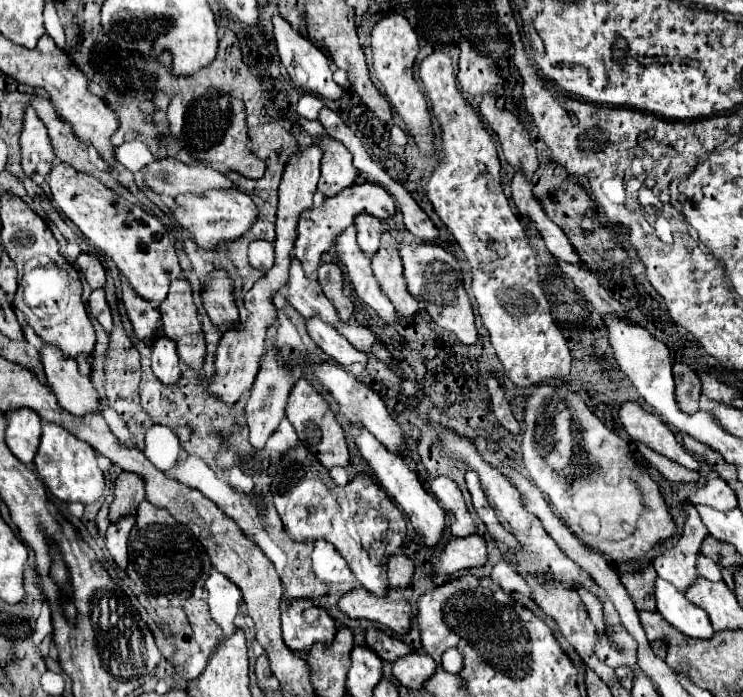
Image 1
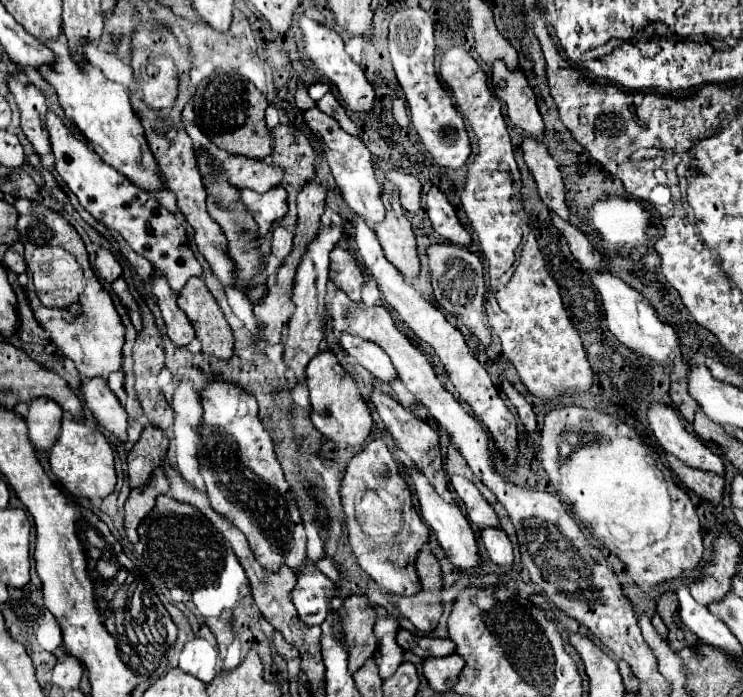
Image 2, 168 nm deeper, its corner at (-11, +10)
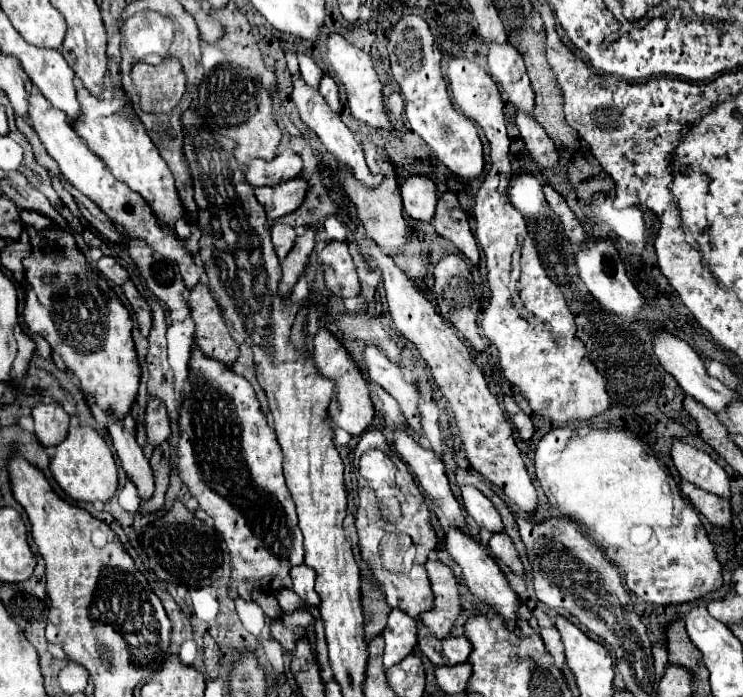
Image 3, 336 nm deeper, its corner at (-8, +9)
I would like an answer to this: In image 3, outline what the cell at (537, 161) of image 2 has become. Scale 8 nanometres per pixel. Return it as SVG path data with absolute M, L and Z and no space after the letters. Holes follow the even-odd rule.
M517 113L515 125L519 127L521 139L525 141L527 151L529 151L531 159L535 161L535 165L541 171L555 169L555 165L557 165L557 151L555 151L553 141L545 133L545 129L533 117L529 117L525 113Z

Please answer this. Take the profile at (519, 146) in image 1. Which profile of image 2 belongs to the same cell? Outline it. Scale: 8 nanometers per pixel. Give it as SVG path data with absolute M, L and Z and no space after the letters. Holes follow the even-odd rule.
M494 60L492 68L494 94L506 102L506 110L516 128L534 138L542 138L544 122L538 112L536 96L522 70L508 70L504 60Z

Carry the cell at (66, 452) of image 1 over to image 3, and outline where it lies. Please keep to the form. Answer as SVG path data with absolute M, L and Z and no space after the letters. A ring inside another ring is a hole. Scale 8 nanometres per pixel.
M69 427L67 439L55 447L49 467L59 487L75 501L107 501L115 495L117 467L113 453L109 451L103 437L91 427Z

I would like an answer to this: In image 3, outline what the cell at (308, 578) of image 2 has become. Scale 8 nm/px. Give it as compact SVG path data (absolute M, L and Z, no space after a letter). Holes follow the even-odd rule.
M297 565L297 567L293 567L291 579L293 579L293 591L299 595L299 599L307 607L317 609L321 601L319 601L319 595L315 593L315 589L313 589L313 585L315 585L315 569L311 569L307 565Z

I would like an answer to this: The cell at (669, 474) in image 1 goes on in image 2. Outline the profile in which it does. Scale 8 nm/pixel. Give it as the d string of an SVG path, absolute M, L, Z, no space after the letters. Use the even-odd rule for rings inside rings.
M666 456L666 462L676 472L676 476L682 480L682 484L686 484L688 490L698 494L702 500L710 502L712 506L718 506L722 502L722 496L724 496L724 478L722 476L688 468L674 456Z

